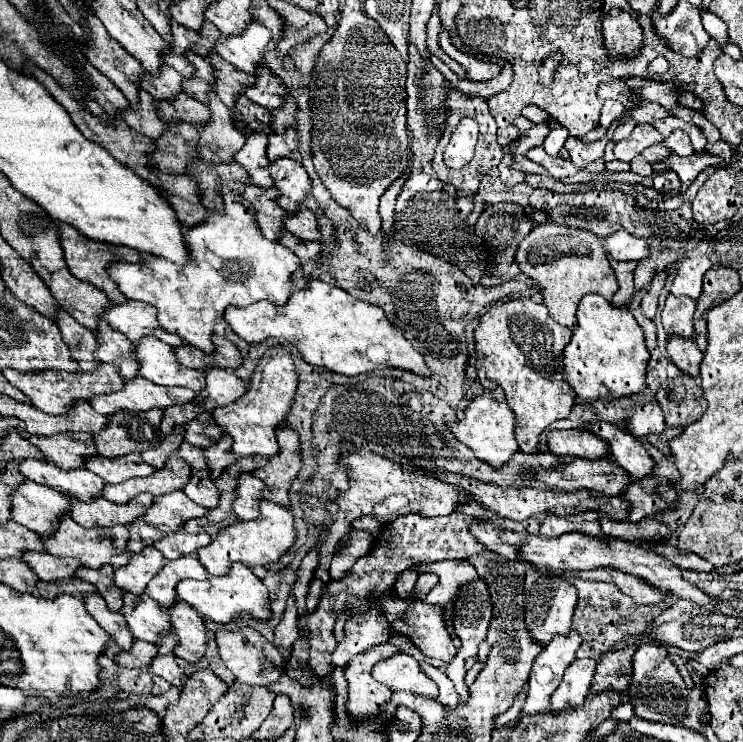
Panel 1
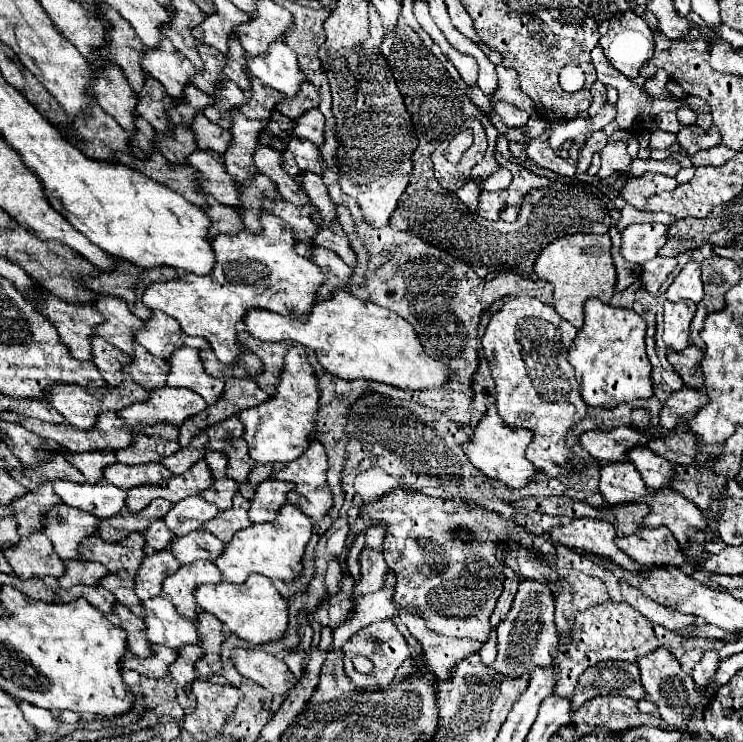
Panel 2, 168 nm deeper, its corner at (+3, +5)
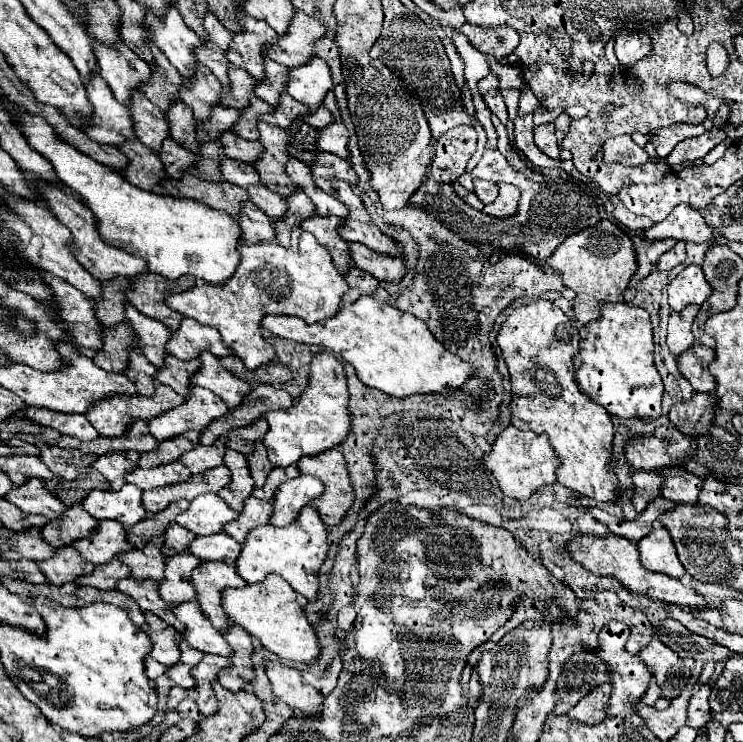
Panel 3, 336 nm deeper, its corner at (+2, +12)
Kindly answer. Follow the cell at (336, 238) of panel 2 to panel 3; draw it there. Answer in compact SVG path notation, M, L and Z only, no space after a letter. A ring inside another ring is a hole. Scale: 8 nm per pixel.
M350 242L350 248L352 248L352 260L356 260L356 268L370 272L380 282L384 282L384 280L390 284L402 282L406 270L404 270L404 262L400 258L376 254L358 242Z

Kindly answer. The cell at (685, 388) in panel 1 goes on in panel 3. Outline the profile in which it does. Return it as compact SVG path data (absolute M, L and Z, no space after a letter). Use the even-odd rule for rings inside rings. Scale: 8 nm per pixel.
M694 394L690 402L680 402L670 410L670 422L688 436L704 436L716 418L716 398Z

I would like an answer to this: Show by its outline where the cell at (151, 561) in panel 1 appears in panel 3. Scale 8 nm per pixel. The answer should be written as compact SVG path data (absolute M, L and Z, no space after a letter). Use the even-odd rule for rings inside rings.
M184 552L184 556L172 556L166 558L166 580L160 584L160 596L168 604L184 604L196 600L196 588L192 586L190 574L194 568L202 564L202 560L190 552Z

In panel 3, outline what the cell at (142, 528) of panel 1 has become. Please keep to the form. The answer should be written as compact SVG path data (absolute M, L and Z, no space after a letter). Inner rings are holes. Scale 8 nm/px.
M174 522L174 524L168 528L168 532L164 534L164 538L166 538L164 554L166 554L166 556L174 556L174 554L186 552L188 546L190 546L190 542L196 538L196 534L190 532L188 528L184 528L184 526L180 526L180 524Z

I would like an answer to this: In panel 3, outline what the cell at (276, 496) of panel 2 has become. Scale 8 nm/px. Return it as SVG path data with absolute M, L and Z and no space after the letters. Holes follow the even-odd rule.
M300 476L284 482L276 492L276 500L272 502L274 512L270 522L274 526L290 526L300 516L300 510L322 492L324 484L314 476Z

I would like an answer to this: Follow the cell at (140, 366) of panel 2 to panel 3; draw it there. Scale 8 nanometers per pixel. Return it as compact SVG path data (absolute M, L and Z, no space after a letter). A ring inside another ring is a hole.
M166 356L166 366L158 370L156 382L166 384L180 396L190 396L190 376L200 370L200 360L178 360L176 356Z

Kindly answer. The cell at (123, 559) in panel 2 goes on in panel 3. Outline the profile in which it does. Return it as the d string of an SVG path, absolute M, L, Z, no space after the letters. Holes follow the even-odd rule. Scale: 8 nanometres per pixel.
M156 536L156 540L150 540L146 548L124 552L118 556L120 562L124 562L132 570L132 578L136 580L164 580L164 554L162 554L164 538Z

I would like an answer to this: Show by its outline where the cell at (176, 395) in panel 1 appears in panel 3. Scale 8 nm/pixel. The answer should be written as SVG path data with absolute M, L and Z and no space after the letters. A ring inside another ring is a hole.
M192 386L192 394L186 400L184 408L174 408L172 412L166 412L148 424L152 428L152 434L164 442L188 430L204 430L210 426L210 422L226 416L228 412L230 408L220 396L206 388Z

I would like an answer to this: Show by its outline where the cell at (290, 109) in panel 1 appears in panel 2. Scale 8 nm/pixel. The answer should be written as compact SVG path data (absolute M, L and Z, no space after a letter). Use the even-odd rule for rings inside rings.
M309 109L295 119L293 135L305 137L315 145L323 143L323 115L319 109Z

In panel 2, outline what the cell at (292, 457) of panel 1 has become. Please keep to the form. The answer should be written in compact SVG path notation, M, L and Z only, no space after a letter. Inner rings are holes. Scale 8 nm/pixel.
M309 439L309 447L301 453L301 457L297 457L295 461L287 463L283 469L279 471L273 471L273 477L275 479L285 479L285 481L291 481L295 483L295 489L287 493L287 501L295 507L299 507L311 521L321 521L323 515L331 509L333 505L333 499L331 499L331 491L327 487L327 479L325 479L325 473L327 473L327 455L325 455L325 449L323 445L317 441L317 439Z

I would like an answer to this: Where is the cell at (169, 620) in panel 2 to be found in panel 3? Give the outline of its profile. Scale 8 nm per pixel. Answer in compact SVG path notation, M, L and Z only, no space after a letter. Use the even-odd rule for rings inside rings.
M198 602L192 604L180 604L180 608L172 608L176 618L186 626L184 640L192 644L196 650L206 654L218 654L218 656L232 656L230 644L224 640L224 636L212 626L208 616L200 610Z

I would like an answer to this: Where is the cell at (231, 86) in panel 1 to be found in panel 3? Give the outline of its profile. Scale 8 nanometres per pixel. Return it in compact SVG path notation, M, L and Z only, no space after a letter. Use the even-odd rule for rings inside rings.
M288 92L280 94L280 100L282 100L282 102L280 102L280 108L276 108L274 114L264 114L264 116L262 116L264 122L286 130L286 128L292 126L292 122L294 122L296 118L302 118L302 116L306 116L306 114L312 112L308 106L304 106L304 104L300 104L300 102L296 102L296 100L292 100L292 96L288 96Z

